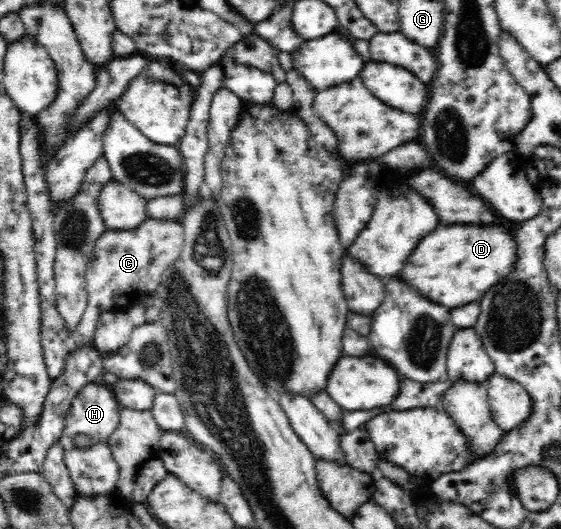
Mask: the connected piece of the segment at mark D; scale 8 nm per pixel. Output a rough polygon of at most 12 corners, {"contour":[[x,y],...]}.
{"contour":[[450,225],[400,277],[434,303],[478,301],[517,262],[512,229]]}

